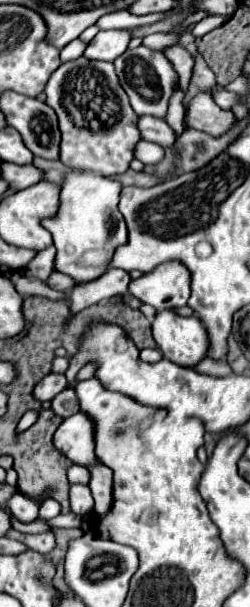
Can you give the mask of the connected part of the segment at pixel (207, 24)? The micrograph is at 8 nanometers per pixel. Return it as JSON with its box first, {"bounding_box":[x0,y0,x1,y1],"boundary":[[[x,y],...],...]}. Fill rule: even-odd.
{"bounding_box":[192,16,227,38],"boundary":[[[209,16],[199,21],[192,29],[195,38],[201,37],[227,21],[226,16]]]}

